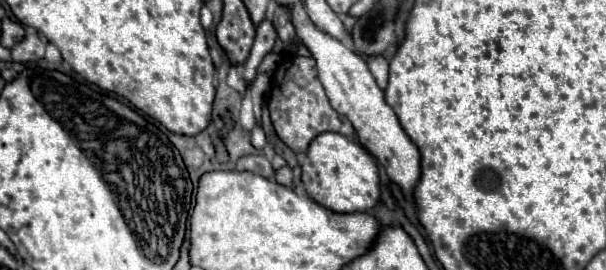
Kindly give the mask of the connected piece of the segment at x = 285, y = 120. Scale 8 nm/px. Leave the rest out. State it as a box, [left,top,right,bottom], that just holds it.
[269,57,353,153]

